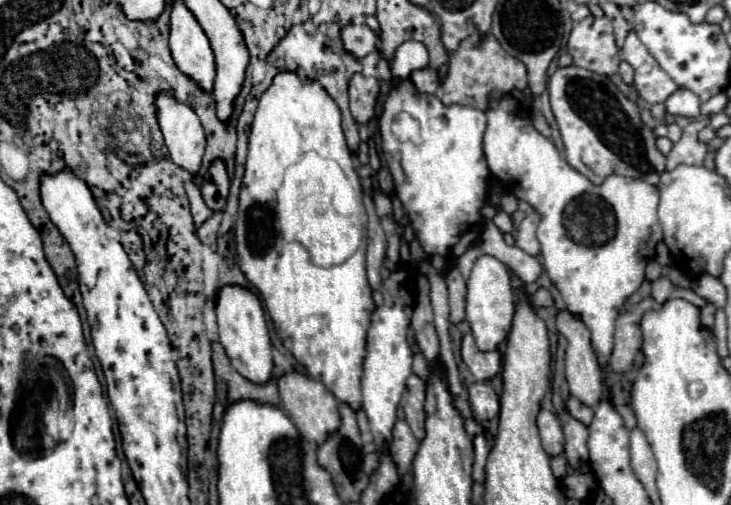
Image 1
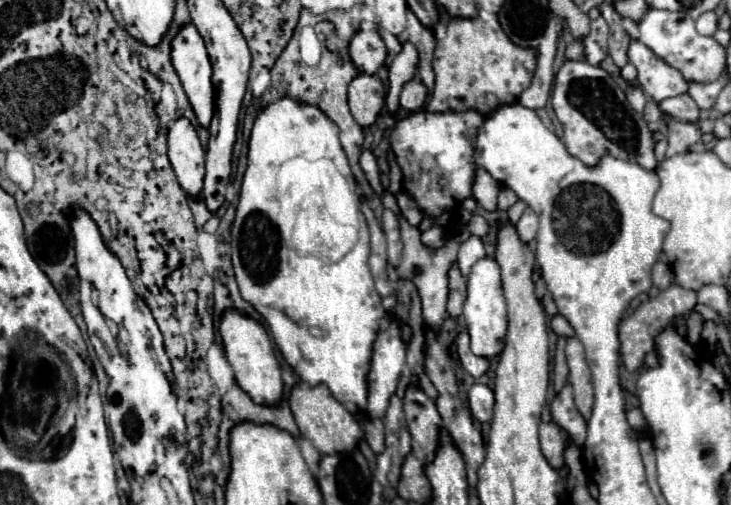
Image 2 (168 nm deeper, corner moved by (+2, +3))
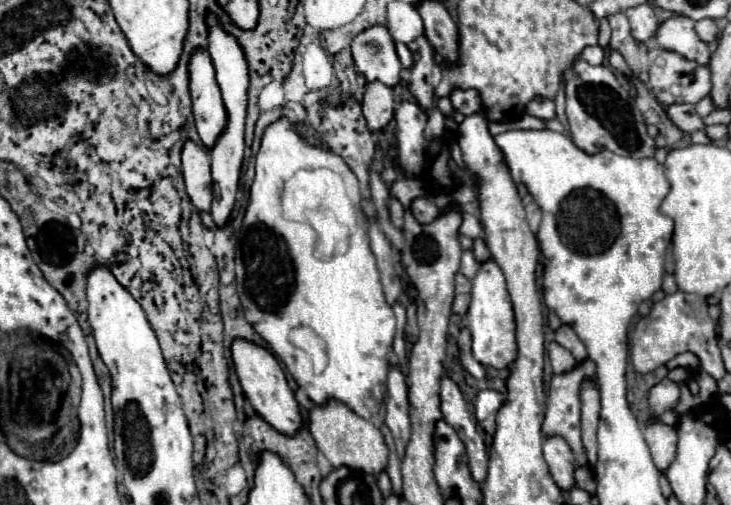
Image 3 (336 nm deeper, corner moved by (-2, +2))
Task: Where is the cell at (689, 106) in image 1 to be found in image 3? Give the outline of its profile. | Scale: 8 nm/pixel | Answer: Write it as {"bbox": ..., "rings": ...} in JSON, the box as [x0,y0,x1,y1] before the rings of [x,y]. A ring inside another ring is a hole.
{"bbox":[668,104,704,132],"rings":[[[672,104],[668,106],[668,116],[670,120],[682,130],[682,132],[696,132],[704,128],[702,118],[696,114],[696,108],[692,104]]]}

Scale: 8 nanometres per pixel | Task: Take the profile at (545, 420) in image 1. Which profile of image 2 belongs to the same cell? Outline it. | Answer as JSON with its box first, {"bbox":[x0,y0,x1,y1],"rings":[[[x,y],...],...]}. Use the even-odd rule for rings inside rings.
{"bbox":[540,423,568,469],"rings":[[[542,423],[540,425],[540,449],[542,449],[546,461],[554,469],[560,469],[564,465],[566,445],[568,445],[568,441],[556,423]]]}

